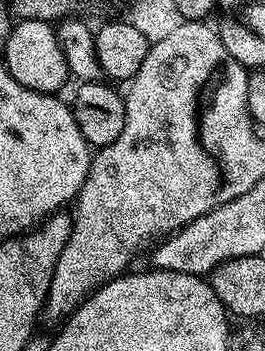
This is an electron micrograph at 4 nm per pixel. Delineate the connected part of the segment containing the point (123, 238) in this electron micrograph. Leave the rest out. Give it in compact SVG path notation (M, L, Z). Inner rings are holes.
M182 21L180 26L165 40L161 40L159 43L152 45L147 51L145 60L141 64L141 68L135 74L135 77L130 79L128 90L125 90L125 128L121 128L121 136L117 136L117 140L113 140L113 144L108 146L98 147L94 151L91 159L91 167L87 173L87 179L85 184L81 188L79 197L75 199L73 203L73 221L71 224L71 235L69 240L65 244L65 248L61 248L61 256L57 260L55 265L55 271L53 272L53 280L49 284L49 292L47 293L47 303L43 305L42 317L48 318L51 322L62 323L64 320L71 317L77 307L87 299L87 295L92 294L99 287L104 286L105 283L113 281L113 279L119 277L128 269L127 266L131 262L131 257L142 248L146 242L154 243L156 240L162 239L164 236L170 236L179 230L183 226L187 226L194 218L200 218L202 214L207 214L213 209L214 204L211 203L211 194L215 190L215 184L217 180L213 180L217 176L217 170L213 166L213 162L203 154L199 152L197 144L195 144L195 134L193 134L193 104L195 104L195 90L219 90L231 76L249 76L248 71L241 64L237 64L237 60L233 60L233 56L221 56L219 60L209 60L209 68L205 68L207 60L205 56L209 52L213 52L217 48L217 52L225 52L225 48L219 48L221 40L218 33L214 29L210 30L207 27L206 21Z

